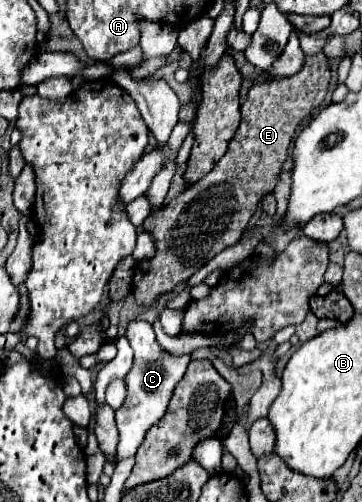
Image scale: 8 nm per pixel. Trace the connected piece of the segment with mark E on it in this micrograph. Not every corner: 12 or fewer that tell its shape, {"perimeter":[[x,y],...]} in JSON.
{"perimeter":[[329,58],[253,86],[207,176],[155,214],[135,268],[153,304],[241,240],[293,134],[323,102]]}

